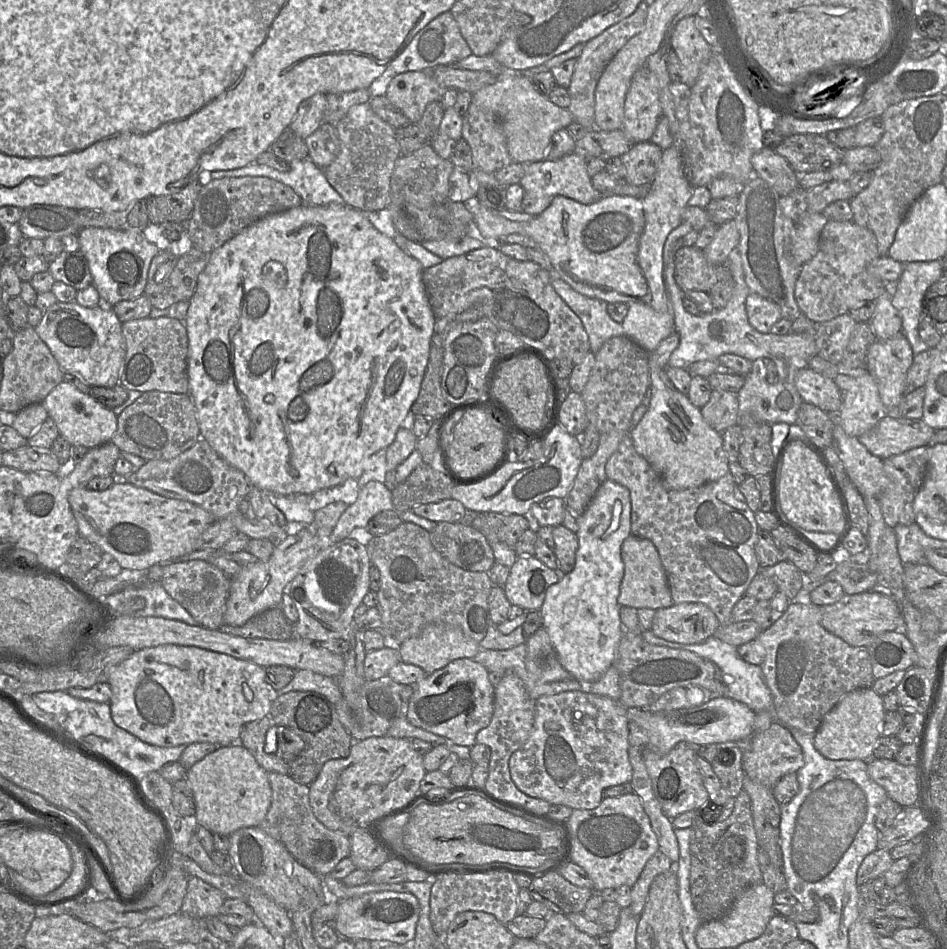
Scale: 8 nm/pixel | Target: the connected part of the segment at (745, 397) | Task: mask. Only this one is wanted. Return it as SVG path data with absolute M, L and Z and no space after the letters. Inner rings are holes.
M682 238L670 252L670 260L666 268L666 291L673 308L674 331L679 335L679 345L669 358L668 366L687 368L698 361L716 361L723 354L735 354L752 362L750 373L745 376L743 387L737 393L737 424L750 427L758 423L796 424L798 409L804 402L795 386L795 375L800 369L808 368L808 361L817 355L814 334L774 335L762 334L754 329L747 317L746 298L751 293L745 281L742 259L738 247L729 254L726 265L735 281L733 295L723 309L714 309L711 313L694 316L683 306L683 292L677 285L675 272L675 254L683 247ZM768 361L776 366L775 377L768 375Z

